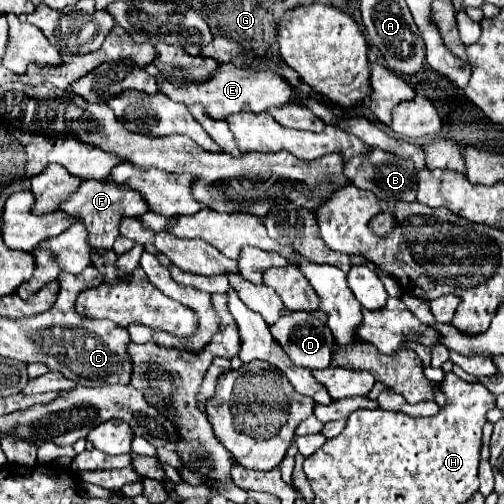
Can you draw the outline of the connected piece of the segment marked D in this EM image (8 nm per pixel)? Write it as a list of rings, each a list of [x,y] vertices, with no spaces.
[[[306,313],[280,317],[274,325],[270,325],[270,333],[300,367],[326,369],[332,361],[334,337],[330,329],[320,325],[320,321],[312,321]]]

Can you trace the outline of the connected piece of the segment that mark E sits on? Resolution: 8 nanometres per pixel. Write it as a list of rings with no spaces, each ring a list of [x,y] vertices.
[[[222,63],[220,69],[212,75],[212,79],[204,85],[188,85],[188,87],[172,87],[164,75],[158,75],[158,87],[162,93],[166,93],[172,101],[178,103],[202,103],[212,119],[224,119],[232,113],[240,111],[252,111],[252,113],[264,113],[268,109],[280,109],[292,101],[294,87],[274,71],[258,71],[258,69],[240,69],[230,63]]]

